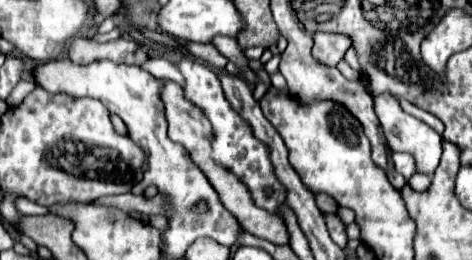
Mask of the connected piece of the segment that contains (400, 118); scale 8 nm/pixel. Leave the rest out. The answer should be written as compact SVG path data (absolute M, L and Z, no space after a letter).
M378 94L374 96L374 112L380 120L380 128L384 132L384 138L386 138L386 144L392 152L408 152L416 158L416 164L418 164L418 172L422 174L432 174L436 168L438 168L438 162L440 162L440 156L442 156L442 136L436 134L428 124L420 122L418 118L406 114L402 108L400 108L400 102L396 96L392 94Z

